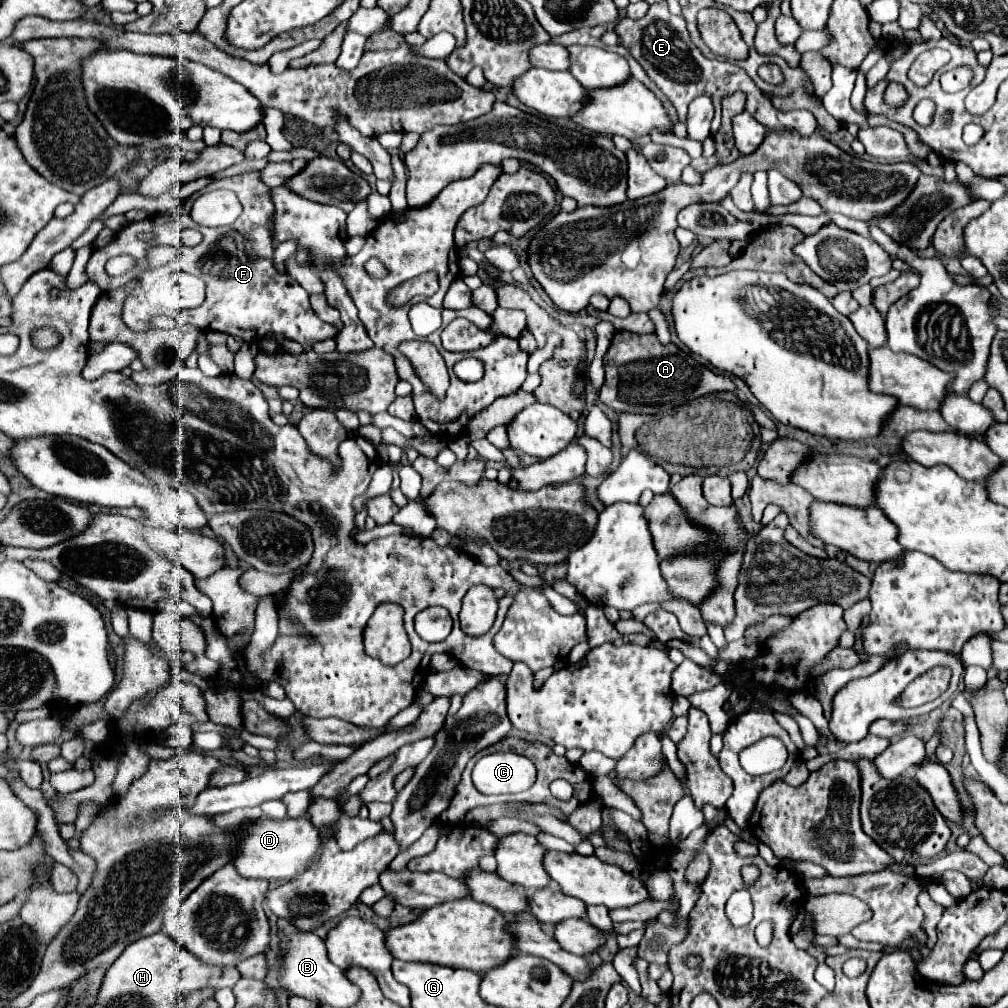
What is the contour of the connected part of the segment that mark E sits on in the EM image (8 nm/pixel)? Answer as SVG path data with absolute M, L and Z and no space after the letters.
M665 2L653 4L641 20L621 18L621 20L617 20L615 26L617 26L617 34L621 38L621 44L625 48L629 48L629 52L645 68L649 78L667 94L667 98L673 102L673 106L677 108L681 118L685 118L689 102L701 94L707 94L713 100L713 104L717 104L717 100L721 104L721 100L725 96L735 94L737 90L743 90L747 94L747 112L763 126L773 128L773 130L797 130L799 134L815 132L817 120L809 110L781 112L771 104L771 100L755 85L749 74L745 74L745 70L741 70L739 66L735 66L731 62L705 58L697 50L697 46L693 46L687 26L685 26L685 20L681 16L673 16L667 10Z

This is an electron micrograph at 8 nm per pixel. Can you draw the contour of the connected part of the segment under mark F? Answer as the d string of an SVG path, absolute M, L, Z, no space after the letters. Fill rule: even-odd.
M259 170L215 180L207 188L203 188L203 192L189 196L183 204L169 210L165 216L158 215L152 220L145 220L149 216L149 212L143 212L143 210L131 210L125 214L127 218L123 214L105 218L105 226L113 228L115 232L121 230L121 226L125 226L127 220L133 224L123 228L109 246L105 246L101 250L93 250L85 272L87 272L89 280L93 280L104 292L125 286L137 274L137 280L141 284L129 294L125 301L122 311L122 319L125 324L133 331L146 331L153 329L153 324L151 324L153 318L164 317L173 318L177 322L177 326L182 326L191 324L190 313L193 313L193 324L199 326L201 330L217 330L217 332L231 334L237 338L245 338L247 332L253 332L253 342L261 342L263 338L273 336L273 334L283 334L287 340L295 340L295 342L303 344L305 348L309 348L311 344L315 344L319 340L335 338L337 330L317 318L317 314L313 312L313 308L309 304L309 294L301 288L301 284L295 282L295 278L289 278L287 272L279 272L273 264L273 250L275 250L275 246L273 246L273 210L275 210L275 206L271 200L271 188L265 186L265 182L261 182ZM215 188L233 190L237 194L239 202L243 204L243 214L231 226L221 226L221 228L197 226L189 216L191 204L195 202L195 198L199 194L215 190ZM186 226L187 228L197 228L203 234L201 244L189 247L182 243L181 233ZM143 230L152 232L154 237L159 238L156 242L150 242L150 244L154 244L150 248L143 246L143 242L137 238L137 234ZM119 254L135 256L137 268L123 276L111 278L105 272L105 262L111 256L119 256ZM175 272L189 272L193 276L199 276L205 282L207 296L201 306L179 310L179 312L167 310L165 306L157 306L155 296L163 284L163 280L159 280L159 278L167 278Z

